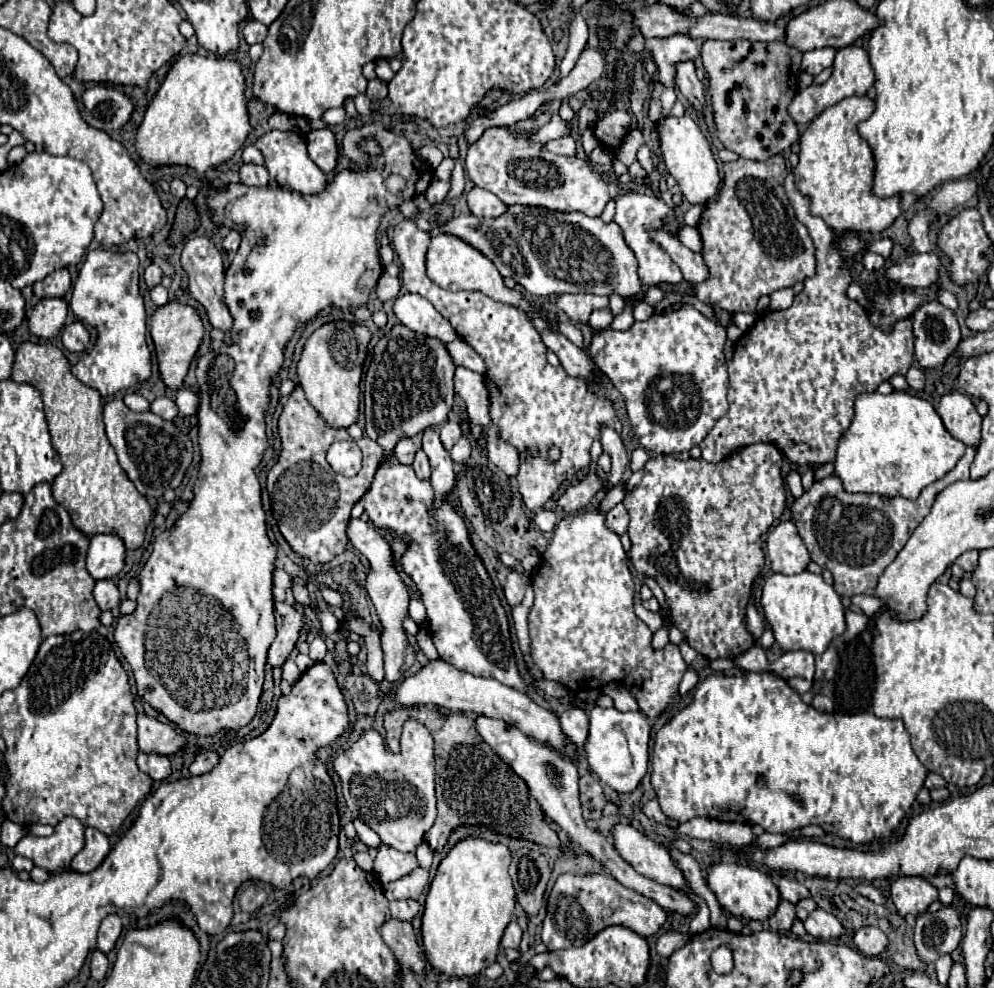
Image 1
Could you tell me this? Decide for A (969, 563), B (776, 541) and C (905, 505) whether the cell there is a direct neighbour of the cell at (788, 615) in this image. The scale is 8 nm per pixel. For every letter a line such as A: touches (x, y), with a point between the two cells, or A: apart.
A: apart
B: touches (789, 574)
C: touches (835, 591)

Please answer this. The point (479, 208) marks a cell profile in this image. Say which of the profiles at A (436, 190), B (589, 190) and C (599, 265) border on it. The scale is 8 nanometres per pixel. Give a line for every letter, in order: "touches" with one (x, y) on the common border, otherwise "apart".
A: apart
B: touches (493, 193)
C: touches (489, 217)

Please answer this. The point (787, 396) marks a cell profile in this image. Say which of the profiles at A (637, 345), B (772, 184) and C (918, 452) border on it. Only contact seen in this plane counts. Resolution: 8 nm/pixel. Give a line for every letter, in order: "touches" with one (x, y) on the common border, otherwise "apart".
A: touches (726, 400)
B: touches (803, 225)
C: touches (850, 421)

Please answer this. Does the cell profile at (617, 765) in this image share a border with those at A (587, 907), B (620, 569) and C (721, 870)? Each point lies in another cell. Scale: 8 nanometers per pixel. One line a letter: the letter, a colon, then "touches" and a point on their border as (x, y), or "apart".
A: apart
B: touches (644, 714)
C: apart

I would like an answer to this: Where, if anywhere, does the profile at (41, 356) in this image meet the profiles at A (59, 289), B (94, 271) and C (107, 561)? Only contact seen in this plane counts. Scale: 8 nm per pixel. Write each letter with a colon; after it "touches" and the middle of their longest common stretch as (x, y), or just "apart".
A: apart
B: touches (85, 385)
C: touches (111, 533)

